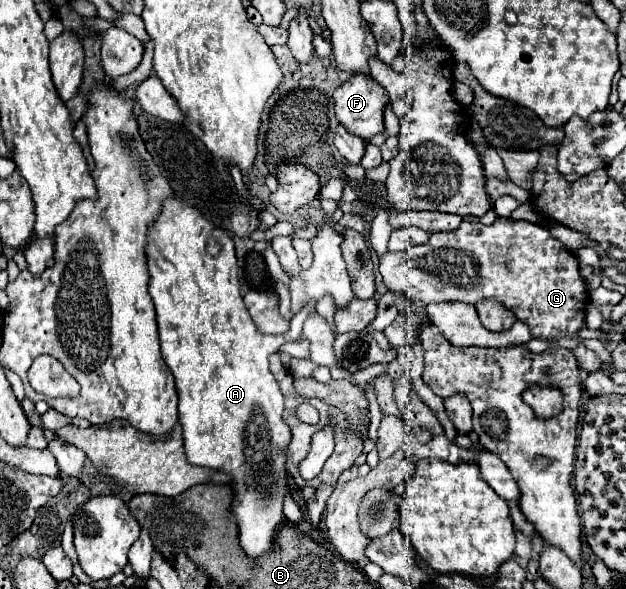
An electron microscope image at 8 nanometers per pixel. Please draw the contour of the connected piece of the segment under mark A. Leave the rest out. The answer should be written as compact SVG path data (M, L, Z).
M173 196L163 200L163 210L159 214L159 218L155 220L155 224L149 226L147 232L147 270L149 270L149 294L155 302L155 310L157 310L157 324L159 324L159 342L161 342L161 354L171 370L171 374L175 376L175 386L177 386L177 396L179 396L179 422L183 426L183 440L185 440L185 454L187 460L191 464L199 464L199 466L209 466L213 470L221 470L227 472L229 476L233 476L233 486L235 486L235 500L233 500L233 514L237 518L237 526L239 526L239 542L241 548L247 552L249 558L257 558L263 552L273 548L273 540L275 540L275 532L277 528L283 524L285 516L283 516L283 498L289 494L289 486L287 486L287 470L285 470L285 446L291 440L291 430L289 426L283 422L281 414L283 414L283 394L273 378L273 374L269 372L269 354L277 352L279 346L283 343L293 342L298 340L302 333L303 324L308 316L307 310L303 309L291 319L290 330L285 336L273 336L273 334L261 334L257 330L257 326L253 324L245 304L243 304L243 296L239 290L239 280L237 280L237 258L235 258L235 246L233 246L233 238L213 226L209 220L205 220L205 216L201 216L201 212L197 208L193 208L191 204L187 204L185 200Z

